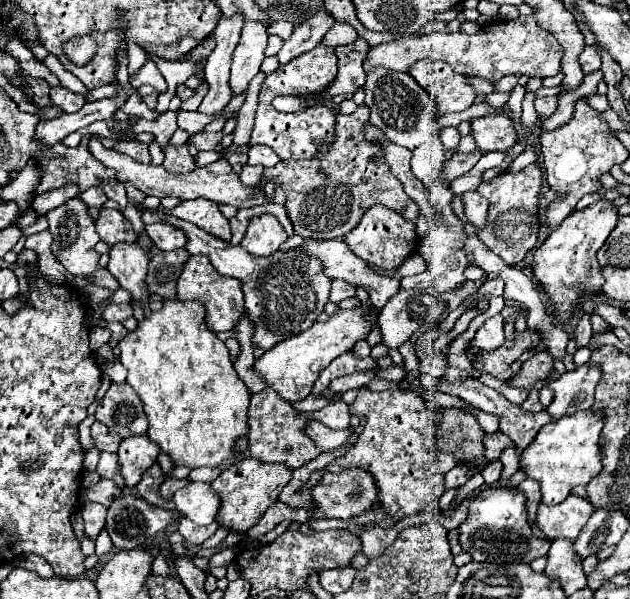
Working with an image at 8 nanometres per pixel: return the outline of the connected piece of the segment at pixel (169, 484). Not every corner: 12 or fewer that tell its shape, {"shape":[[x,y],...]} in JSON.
{"shape":[[167,478],[159,488],[161,498],[171,500],[189,480]]}

